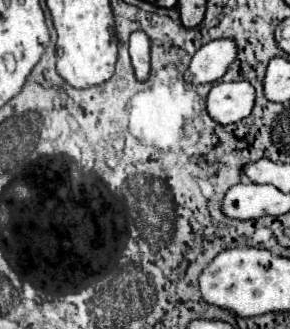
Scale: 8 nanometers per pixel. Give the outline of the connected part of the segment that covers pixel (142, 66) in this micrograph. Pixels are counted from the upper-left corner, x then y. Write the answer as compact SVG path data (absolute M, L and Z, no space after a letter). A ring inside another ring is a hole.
M135 31L129 37L129 55L135 69L137 81L147 81L149 77L149 37L143 31Z

